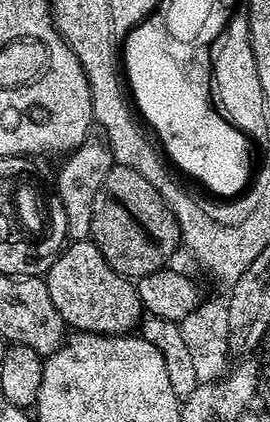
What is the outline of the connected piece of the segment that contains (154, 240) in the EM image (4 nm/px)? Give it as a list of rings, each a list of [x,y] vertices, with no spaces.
[[[114,164],[103,180],[103,188],[95,192],[95,204],[91,208],[91,232],[89,238],[99,248],[99,252],[111,264],[115,272],[124,278],[136,280],[156,270],[164,270],[170,265],[169,257],[182,245],[181,229],[173,210],[163,200],[160,192],[139,172],[126,166]]]

